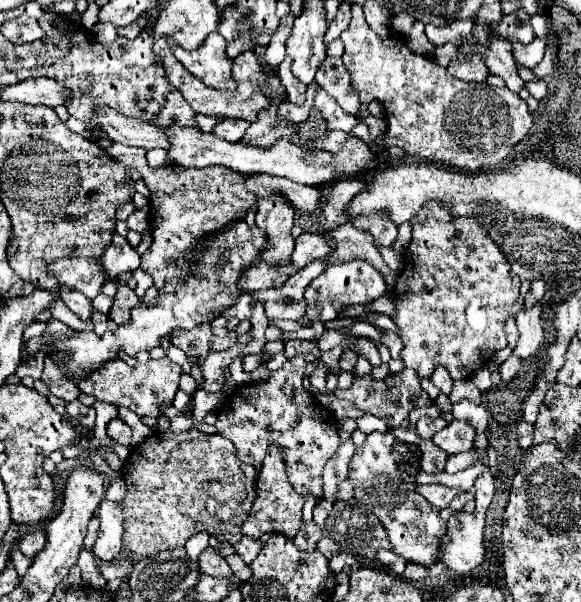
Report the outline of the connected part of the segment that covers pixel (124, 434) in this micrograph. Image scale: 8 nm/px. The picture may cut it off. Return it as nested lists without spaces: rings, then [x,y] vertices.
[[[112,419],[112,421],[108,423],[106,431],[108,431],[108,439],[112,439],[112,441],[116,441],[116,443],[120,443],[120,445],[130,445],[132,431],[130,431],[130,427],[128,427],[124,421]]]

